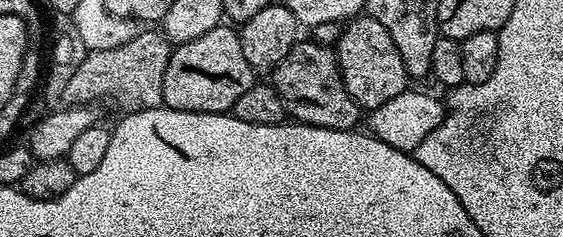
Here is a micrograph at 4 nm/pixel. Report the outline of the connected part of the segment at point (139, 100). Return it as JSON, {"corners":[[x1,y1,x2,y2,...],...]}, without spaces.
{"corners":[[142,30,139,31,136,36,130,40,130,42,124,42,123,44,121,44,121,46,114,46,113,50,87,51,83,59,80,60,78,69,74,70,74,74,70,76,69,81,66,82,66,86,63,87,63,90,61,92,61,101,69,107,81,107,97,103,96,100,100,99,103,96,106,101,122,109,122,112,144,111,146,109,159,108,163,105,164,95,162,94,162,82,164,81,166,66,169,64,171,49,171,44,168,43,168,40,165,39,161,31,156,30,156,32,152,32,148,30,144,32,144,30]]}

